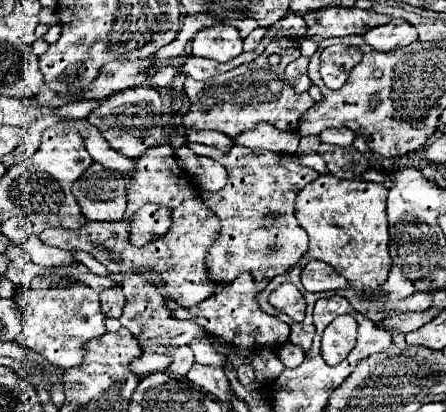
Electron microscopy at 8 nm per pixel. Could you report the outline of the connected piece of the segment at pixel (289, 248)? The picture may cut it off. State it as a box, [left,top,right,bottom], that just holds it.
[189,144,319,290]

